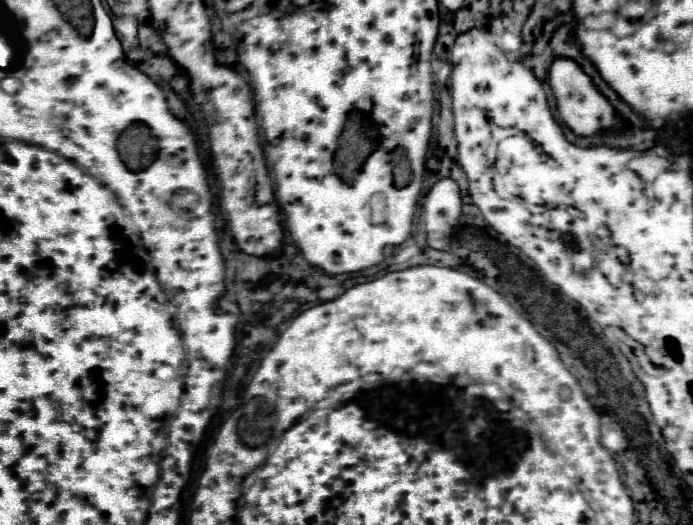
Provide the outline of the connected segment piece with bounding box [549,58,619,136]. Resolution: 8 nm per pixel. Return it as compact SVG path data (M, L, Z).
M555 60L549 70L549 84L557 98L557 112L561 120L579 136L593 136L603 128L617 128L619 122L615 120L615 112L611 104L595 90L591 78L573 62L573 60Z

